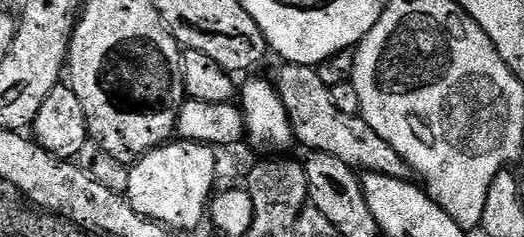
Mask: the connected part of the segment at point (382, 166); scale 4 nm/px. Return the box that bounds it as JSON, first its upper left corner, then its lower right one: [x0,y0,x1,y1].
[277,63,412,180]

